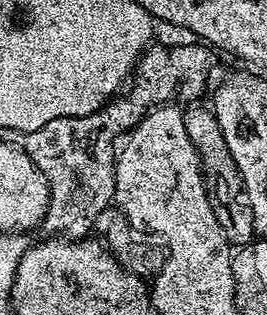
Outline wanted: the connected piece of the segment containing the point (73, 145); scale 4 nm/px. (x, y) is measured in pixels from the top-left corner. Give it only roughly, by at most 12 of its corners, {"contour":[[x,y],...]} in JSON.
{"contour":[[154,43],[129,96],[55,118],[20,149],[61,214],[115,200],[115,145],[146,111],[200,101],[204,43]]}

